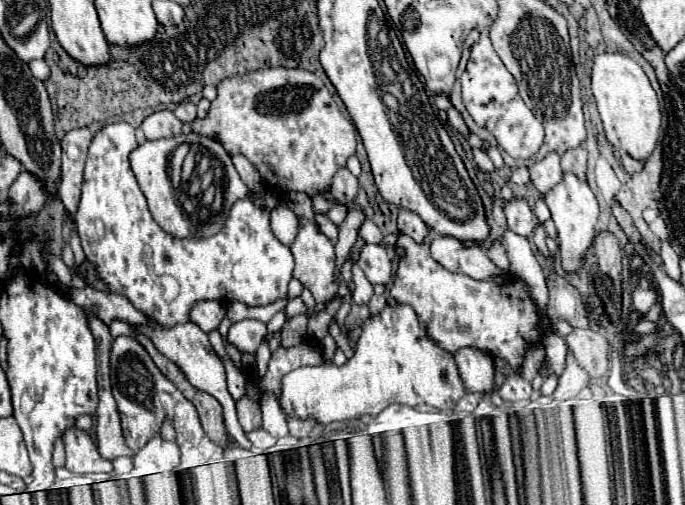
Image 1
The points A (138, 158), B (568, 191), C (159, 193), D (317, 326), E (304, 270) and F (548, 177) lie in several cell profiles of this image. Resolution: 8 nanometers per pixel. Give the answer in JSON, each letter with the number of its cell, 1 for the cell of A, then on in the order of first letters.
{"A":1,"B":2,"C":1,"D":3,"E":4,"F":5}

